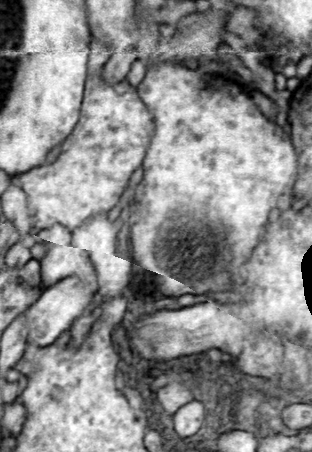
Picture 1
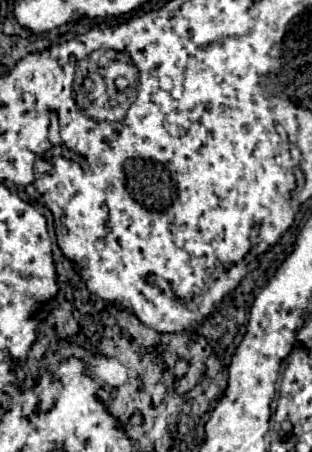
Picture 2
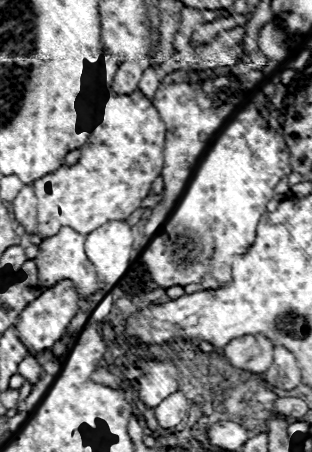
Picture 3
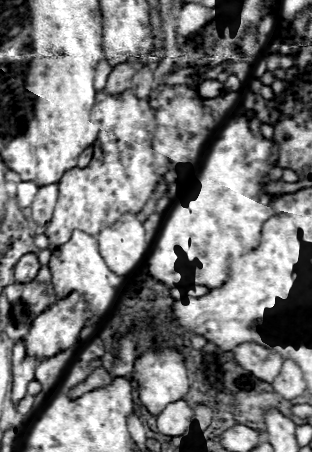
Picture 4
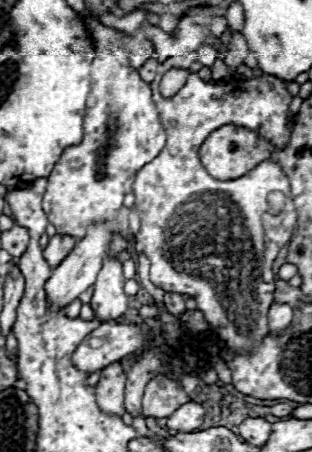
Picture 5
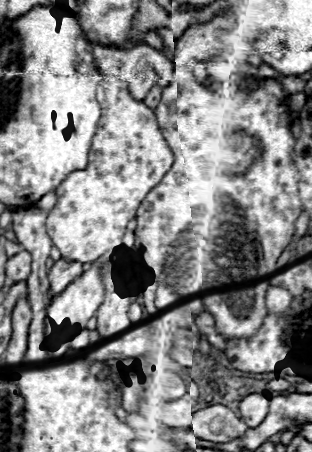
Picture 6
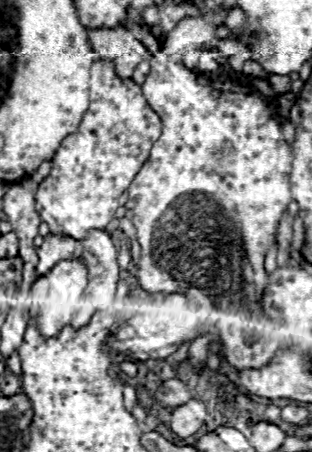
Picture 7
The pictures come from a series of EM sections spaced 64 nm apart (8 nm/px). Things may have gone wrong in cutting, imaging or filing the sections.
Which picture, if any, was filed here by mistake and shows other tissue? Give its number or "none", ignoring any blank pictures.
2

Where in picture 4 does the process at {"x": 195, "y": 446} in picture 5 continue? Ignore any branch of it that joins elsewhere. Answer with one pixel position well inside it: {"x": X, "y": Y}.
{"x": 240, "y": 439}

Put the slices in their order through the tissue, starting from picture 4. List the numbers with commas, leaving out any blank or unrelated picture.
4, 3, 1, 7, 6, 5

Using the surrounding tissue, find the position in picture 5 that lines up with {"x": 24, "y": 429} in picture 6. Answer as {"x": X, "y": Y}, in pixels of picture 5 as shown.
{"x": 31, "y": 433}

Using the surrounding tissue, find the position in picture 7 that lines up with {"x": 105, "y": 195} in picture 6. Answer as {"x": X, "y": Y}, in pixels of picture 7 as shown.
{"x": 95, "y": 172}

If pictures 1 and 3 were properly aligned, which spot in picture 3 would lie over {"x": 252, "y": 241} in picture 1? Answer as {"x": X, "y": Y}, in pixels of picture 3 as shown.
{"x": 251, "y": 237}

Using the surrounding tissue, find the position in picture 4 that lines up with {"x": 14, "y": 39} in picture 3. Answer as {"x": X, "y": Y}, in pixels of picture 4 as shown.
{"x": 10, "y": 35}

